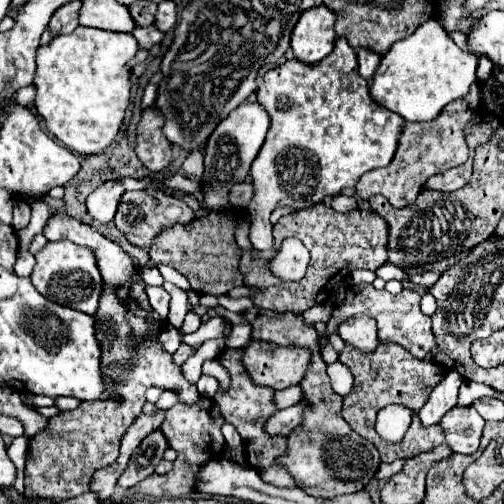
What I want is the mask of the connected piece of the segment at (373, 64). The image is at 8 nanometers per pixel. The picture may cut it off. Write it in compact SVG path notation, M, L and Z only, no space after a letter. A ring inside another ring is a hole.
M360 48L356 54L358 54L360 76L366 78L366 80L370 80L372 74L374 74L374 70L376 70L378 64L380 64L380 54L378 54L378 52L372 52L372 50L368 50L368 48Z

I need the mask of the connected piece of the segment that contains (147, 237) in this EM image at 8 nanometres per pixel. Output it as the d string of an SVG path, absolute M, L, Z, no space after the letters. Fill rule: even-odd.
M142 190L142 192L126 192L122 196L118 204L118 212L114 216L114 224L134 246L150 248L158 232L174 224L188 224L192 218L194 218L194 212L180 198L160 192L160 190Z

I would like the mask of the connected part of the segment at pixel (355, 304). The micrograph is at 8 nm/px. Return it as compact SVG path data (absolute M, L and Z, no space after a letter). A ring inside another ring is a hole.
M358 284L350 286L346 300L340 304L340 308L334 310L332 320L328 322L328 334L336 332L338 322L354 316L354 314L368 314L378 322L378 340L380 342L394 342L406 348L414 358L424 358L434 346L436 340L432 336L432 320L430 316L422 314L420 310L420 294L414 290L402 290L400 294L392 296L386 290L376 290L372 284Z

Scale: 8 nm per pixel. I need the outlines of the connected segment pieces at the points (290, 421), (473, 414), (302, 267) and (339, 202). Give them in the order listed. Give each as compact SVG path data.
M304 400L298 402L296 406L290 406L286 410L278 410L274 412L266 422L264 422L264 430L270 436L286 436L288 432L292 432L292 428L296 428L296 424L300 424L304 414Z
M452 408L440 424L446 432L446 444L452 448L452 452L468 454L468 450L478 450L486 422L474 408Z
M286 238L278 252L268 260L268 268L280 280L286 280L286 276L288 280L300 280L306 274L308 262L310 254L306 246L296 238Z
M340 194L340 196L336 196L336 198L332 198L332 208L336 210L336 212L350 212L350 210L356 210L356 198L354 196L344 196L344 194Z

